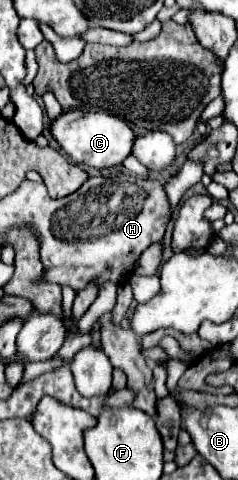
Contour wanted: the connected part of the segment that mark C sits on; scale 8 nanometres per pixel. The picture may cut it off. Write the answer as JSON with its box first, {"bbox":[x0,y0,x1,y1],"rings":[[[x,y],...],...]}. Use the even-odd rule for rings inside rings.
{"bbox":[50,110,134,168],"rings":[[[66,110],[58,118],[50,122],[50,134],[60,144],[60,148],[76,162],[94,168],[110,168],[120,164],[132,150],[134,132],[130,126],[106,112],[90,112],[90,110]]]}

